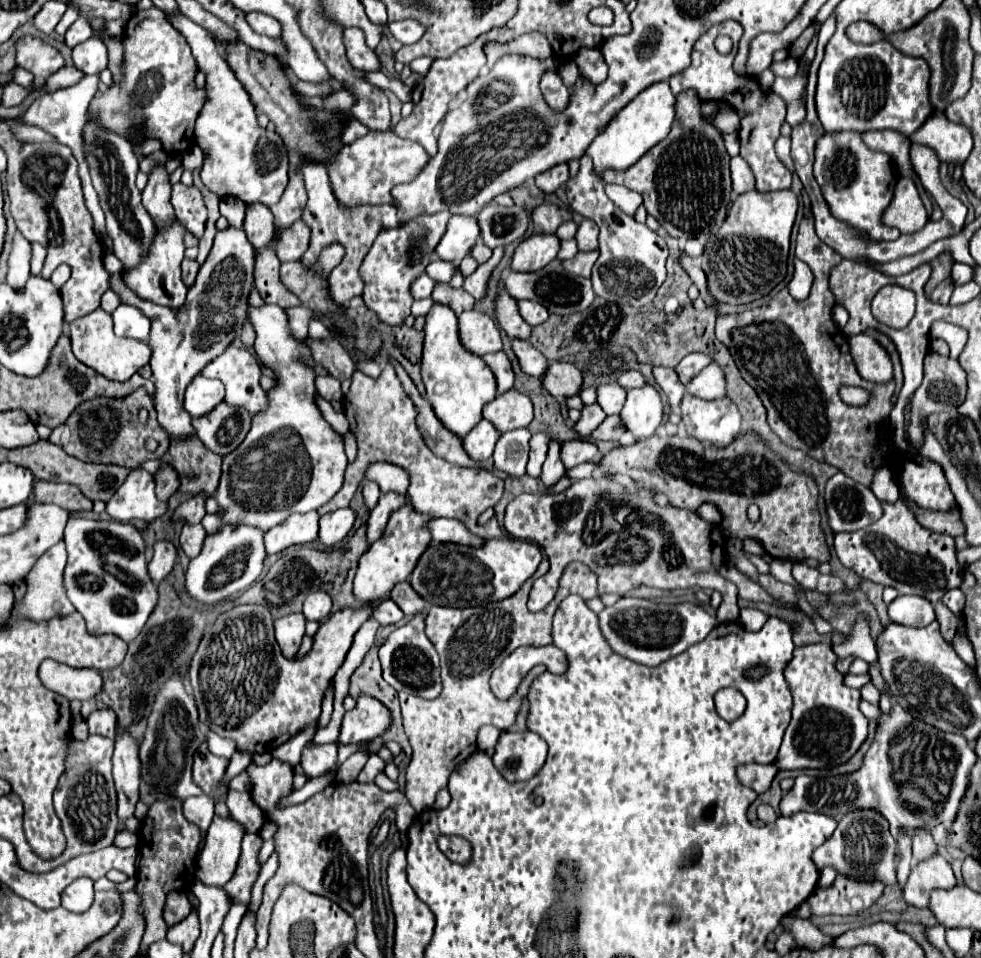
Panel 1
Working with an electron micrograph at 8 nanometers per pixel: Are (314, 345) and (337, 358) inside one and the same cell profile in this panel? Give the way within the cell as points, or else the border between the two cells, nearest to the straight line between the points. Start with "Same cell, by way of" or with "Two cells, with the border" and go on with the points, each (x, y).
Same cell, by way of (328, 351)

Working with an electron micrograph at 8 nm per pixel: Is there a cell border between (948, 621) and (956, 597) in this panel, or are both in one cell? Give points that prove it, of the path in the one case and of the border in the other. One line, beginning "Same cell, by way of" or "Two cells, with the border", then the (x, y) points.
Two cells, with the border (942, 601), (943, 604), (945, 604), (945, 606), (949, 608), (951, 612), (953, 612), (953, 614), (955, 614), (955, 616), (961, 617)

